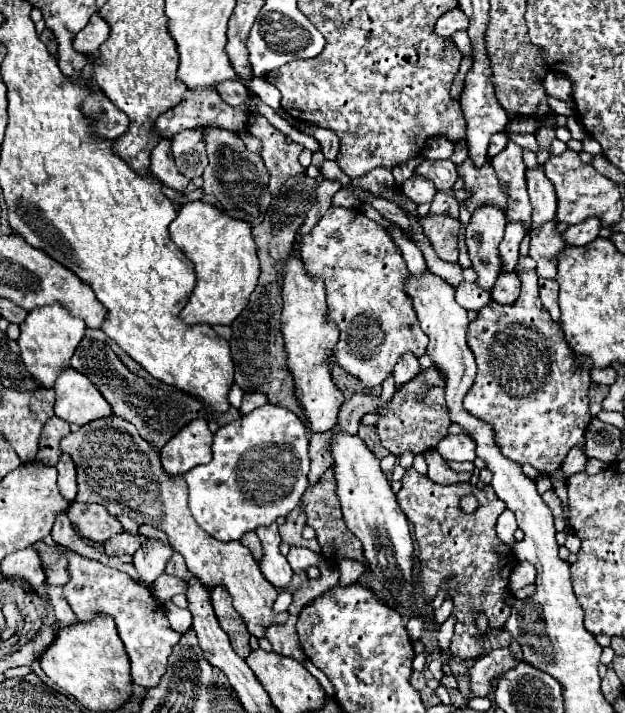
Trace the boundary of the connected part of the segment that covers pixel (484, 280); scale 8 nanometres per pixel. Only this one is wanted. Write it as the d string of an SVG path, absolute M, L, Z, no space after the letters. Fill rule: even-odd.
M482 206L472 214L472 220L466 228L466 246L472 260L472 268L478 274L476 284L490 292L502 274L504 262L498 252L506 226L506 216L496 206Z

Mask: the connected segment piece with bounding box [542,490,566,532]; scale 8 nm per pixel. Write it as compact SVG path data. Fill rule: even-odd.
M554 490L544 492L544 494L542 494L542 500L548 504L548 508L550 508L550 510L552 510L552 514L554 514L554 524L556 524L556 530L558 530L558 532L560 532L560 530L564 530L564 528L566 528L564 508L562 508L562 502L560 502L560 498L556 496L556 492L554 492Z

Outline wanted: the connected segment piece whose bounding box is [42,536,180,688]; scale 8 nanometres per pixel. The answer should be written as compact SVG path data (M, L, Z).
M46 536L42 542L48 544L50 548L58 548L68 560L70 582L64 586L64 596L66 596L68 604L72 606L76 618L90 620L98 612L114 616L120 640L124 642L128 658L130 658L132 684L142 686L142 688L156 686L168 666L168 656L180 638L180 634L174 632L168 624L164 604L158 602L150 594L150 590L140 590L140 586L136 586L136 582L132 578L128 578L126 572L104 566L98 560L74 554L66 546L56 544L52 540L52 536Z

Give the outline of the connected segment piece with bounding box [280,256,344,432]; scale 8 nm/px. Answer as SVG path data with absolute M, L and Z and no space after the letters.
M290 256L290 262L284 272L284 286L282 286L282 298L284 298L284 310L282 310L282 334L284 344L288 352L288 368L292 370L296 378L296 390L300 396L300 402L306 410L308 426L312 432L326 432L334 428L338 410L344 402L342 392L332 382L326 358L332 352L332 346L338 342L338 330L330 322L324 320L326 312L326 298L324 298L324 284L320 280L312 280L302 260L296 260Z

